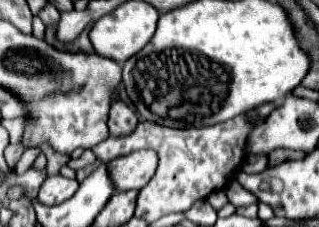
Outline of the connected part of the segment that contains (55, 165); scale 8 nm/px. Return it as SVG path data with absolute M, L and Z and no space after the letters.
M44 143L39 146L40 150L46 155L47 165L46 172L48 176L57 175L60 172L60 169L68 161L67 156L64 156L61 153L56 152L49 144Z

